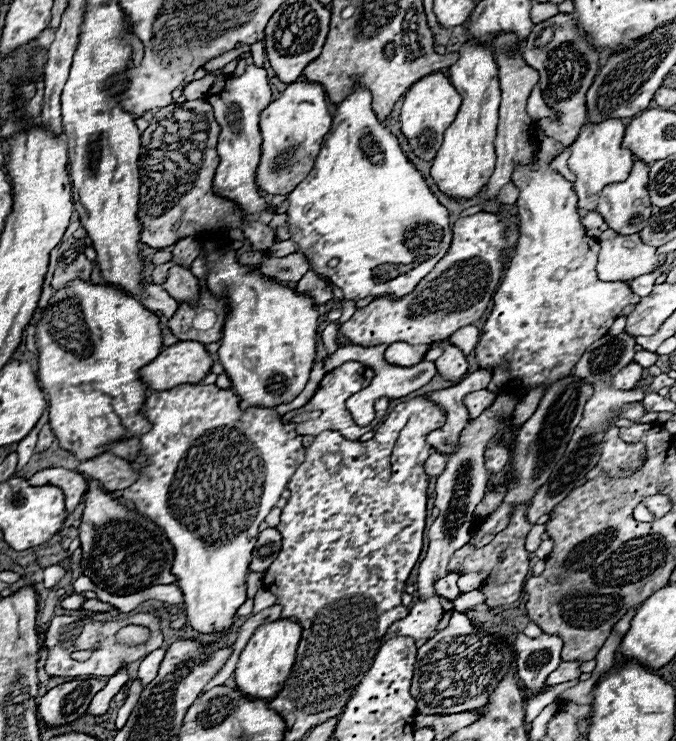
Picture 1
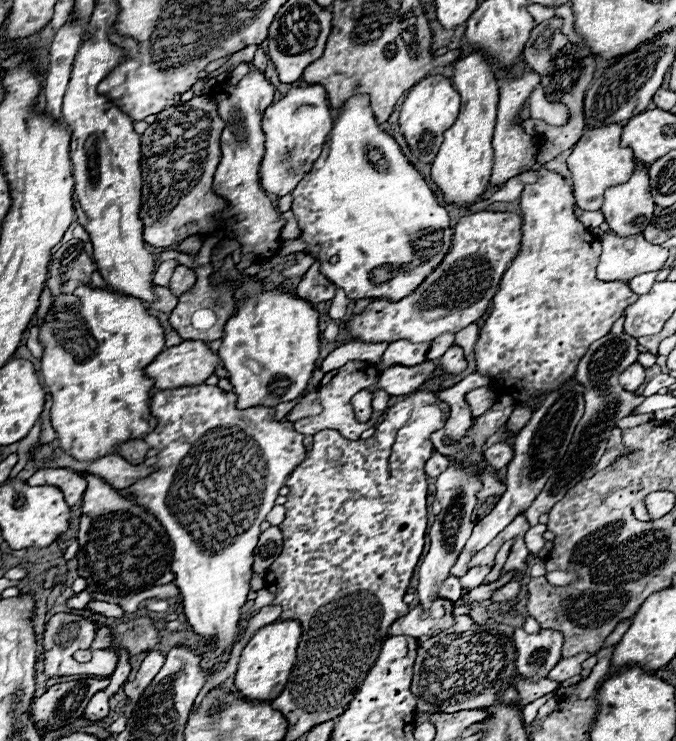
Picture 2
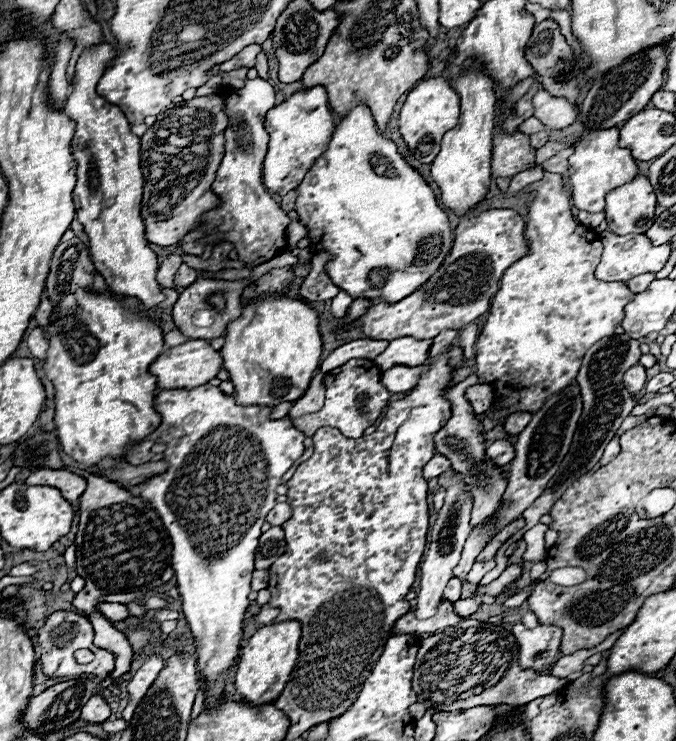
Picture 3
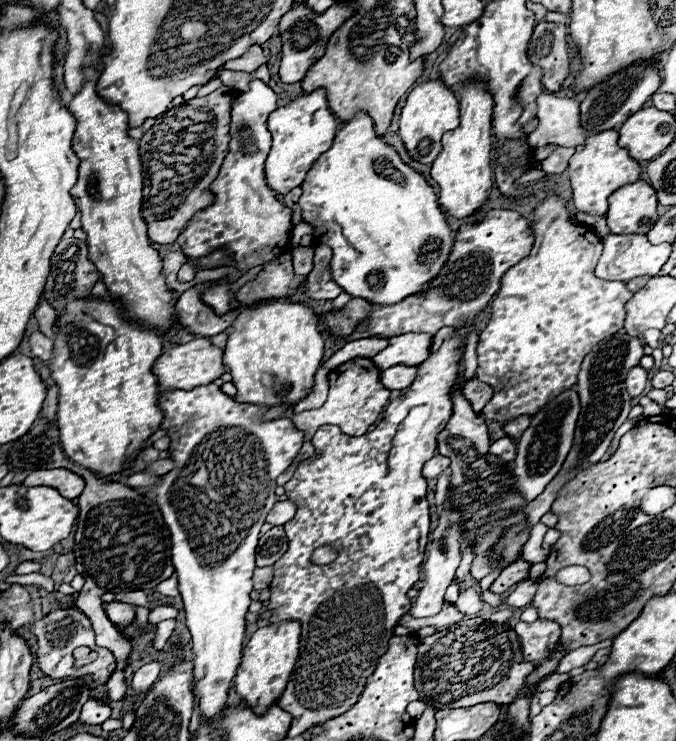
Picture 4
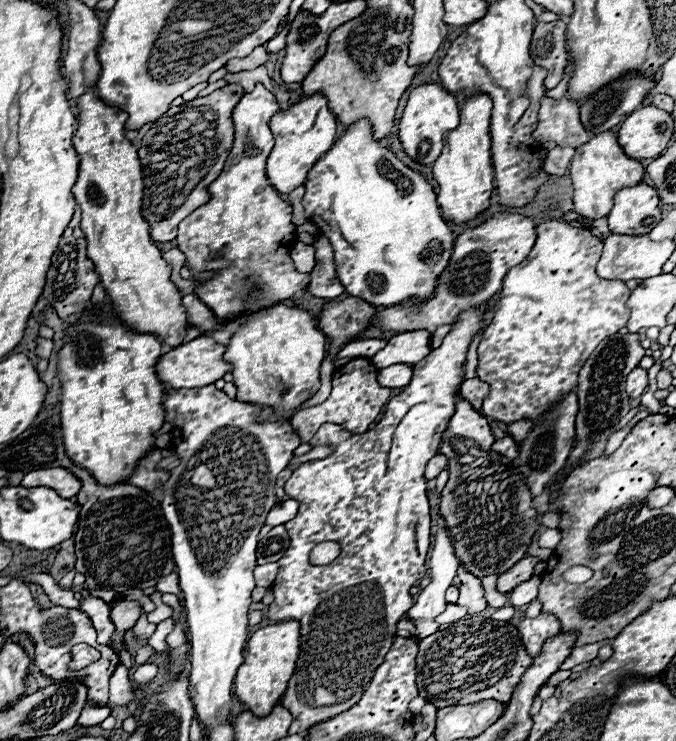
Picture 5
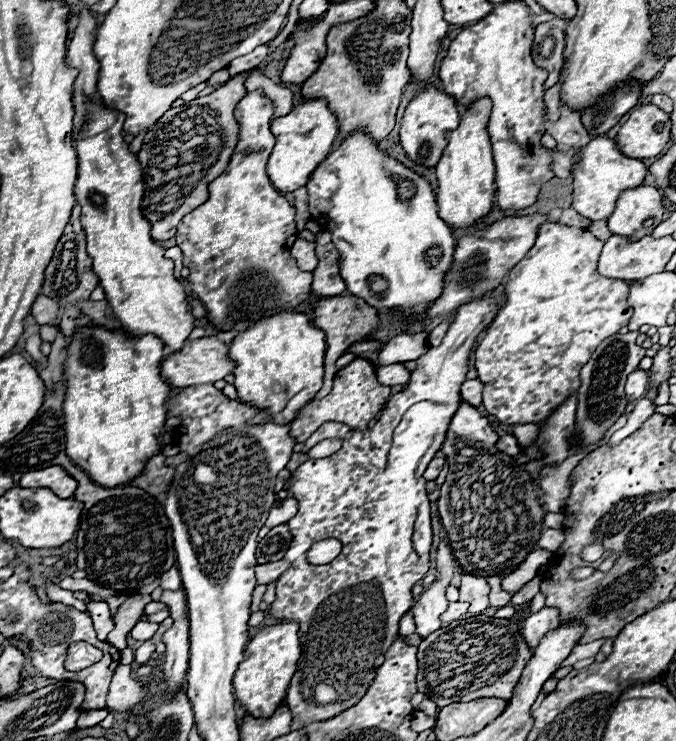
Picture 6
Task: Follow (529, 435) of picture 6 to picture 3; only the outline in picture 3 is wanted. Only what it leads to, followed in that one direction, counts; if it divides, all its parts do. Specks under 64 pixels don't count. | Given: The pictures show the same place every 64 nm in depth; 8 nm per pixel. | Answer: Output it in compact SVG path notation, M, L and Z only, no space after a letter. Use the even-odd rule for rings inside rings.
M514 412L506 418L504 428L510 436L516 436L516 434L520 434L520 430L524 430L524 426L530 422L530 418L532 418L530 412Z

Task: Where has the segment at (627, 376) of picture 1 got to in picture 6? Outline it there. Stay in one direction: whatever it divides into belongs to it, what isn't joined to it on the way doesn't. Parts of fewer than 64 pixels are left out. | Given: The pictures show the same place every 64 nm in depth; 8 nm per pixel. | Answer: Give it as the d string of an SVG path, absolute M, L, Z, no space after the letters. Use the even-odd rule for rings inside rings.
M634 370L630 376L628 376L628 382L626 382L626 394L628 394L628 400L638 400L646 394L646 388L648 388L648 372L644 370Z

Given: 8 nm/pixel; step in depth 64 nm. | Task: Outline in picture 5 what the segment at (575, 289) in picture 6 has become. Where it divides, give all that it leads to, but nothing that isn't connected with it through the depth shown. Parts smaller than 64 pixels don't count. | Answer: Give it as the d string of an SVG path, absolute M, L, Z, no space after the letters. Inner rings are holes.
M564 218L558 220L536 226L538 238L530 256L504 276L502 298L496 302L494 318L478 346L478 378L490 384L482 412L506 424L520 418L534 420L544 414L552 402L558 402L568 390L574 390L578 386L578 370L588 354L592 354L600 340L616 334L628 322L630 310L626 308L626 300L630 298L630 290L624 282L604 282L604 278L596 274L602 240L592 236L588 228L572 228L562 222Z

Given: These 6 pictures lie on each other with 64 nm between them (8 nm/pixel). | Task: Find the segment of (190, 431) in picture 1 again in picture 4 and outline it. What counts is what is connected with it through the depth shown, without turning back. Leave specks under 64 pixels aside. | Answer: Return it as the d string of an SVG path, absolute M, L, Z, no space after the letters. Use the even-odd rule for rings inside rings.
M206 384L206 386L198 386L194 390L168 390L160 394L158 400L160 410L164 412L164 422L162 428L166 430L166 436L170 438L170 458L174 460L174 470L170 470L168 474L162 476L162 480L148 488L148 494L156 498L156 504L164 516L164 522L170 530L170 538L174 540L172 546L172 562L176 568L176 576L178 576L178 590L182 594L182 602L184 602L184 612L186 612L186 624L188 630L192 632L192 652L194 652L194 686L196 686L196 696L200 698L200 712L204 718L212 718L216 714L220 714L220 710L224 710L226 706L226 698L228 698L228 688L230 682L236 674L236 668L240 664L242 658L242 642L244 642L244 626L246 626L246 612L250 606L250 592L252 592L252 572L254 572L254 554L256 554L256 546L258 546L258 538L260 538L260 526L266 520L266 514L272 510L272 506L278 502L278 496L274 494L276 488L276 478L294 462L294 458L298 456L302 442L304 442L304 434L300 430L294 428L290 418L280 418L280 420L270 420L264 422L262 416L266 412L264 406L254 406L254 404L240 404L234 398L226 396L216 384Z

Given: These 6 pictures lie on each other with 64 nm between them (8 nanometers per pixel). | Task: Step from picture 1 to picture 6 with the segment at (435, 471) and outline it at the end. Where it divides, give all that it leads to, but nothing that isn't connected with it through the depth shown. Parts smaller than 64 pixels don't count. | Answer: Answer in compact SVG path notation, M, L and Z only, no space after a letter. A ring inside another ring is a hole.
M434 458L434 460L428 464L428 468L426 468L426 472L424 472L424 478L426 478L426 480L436 480L436 476L440 474L444 462L446 462L444 458Z

